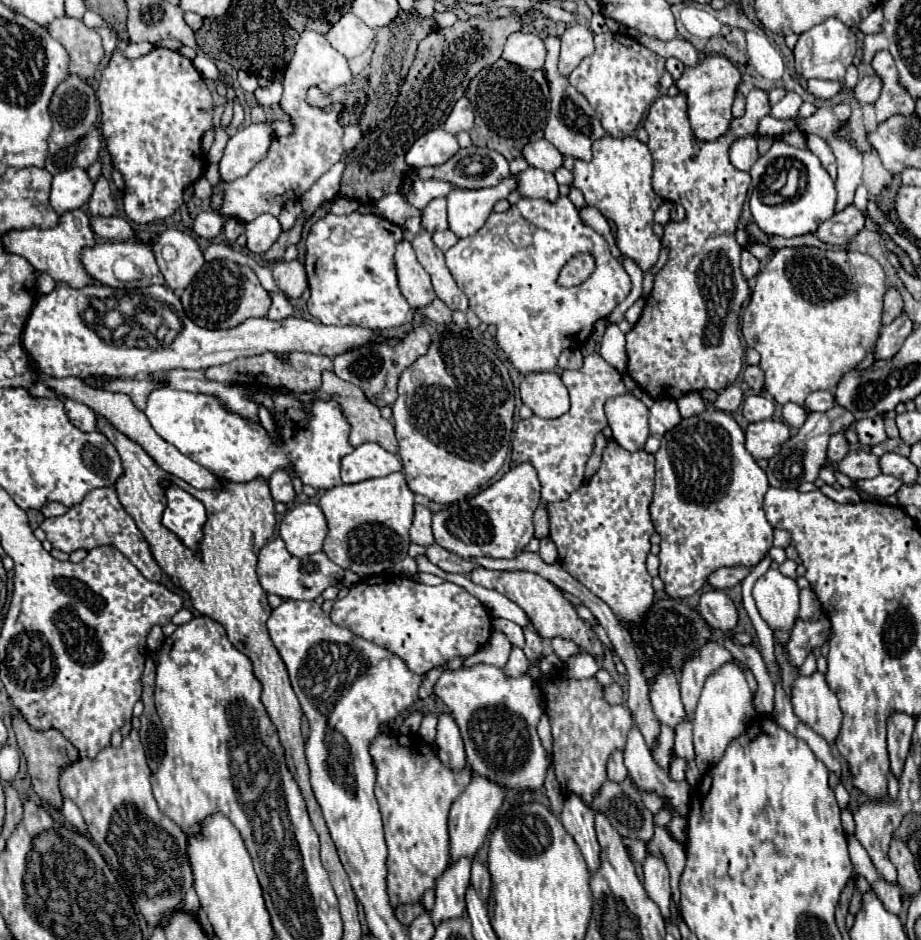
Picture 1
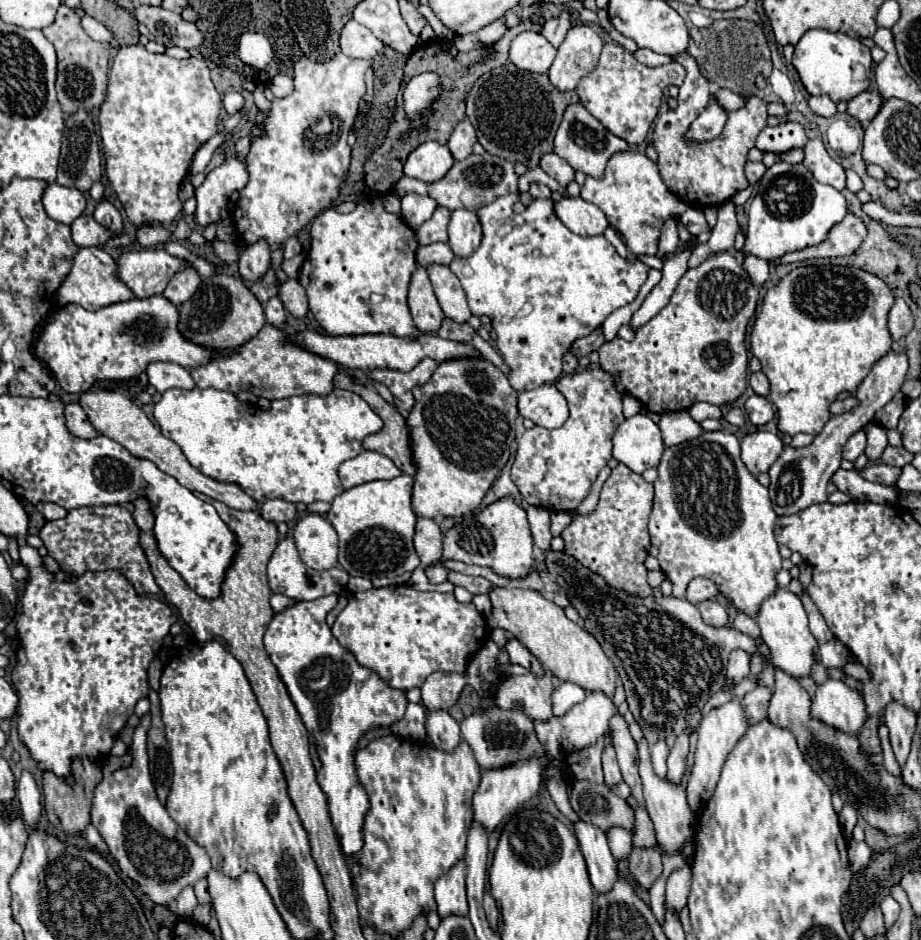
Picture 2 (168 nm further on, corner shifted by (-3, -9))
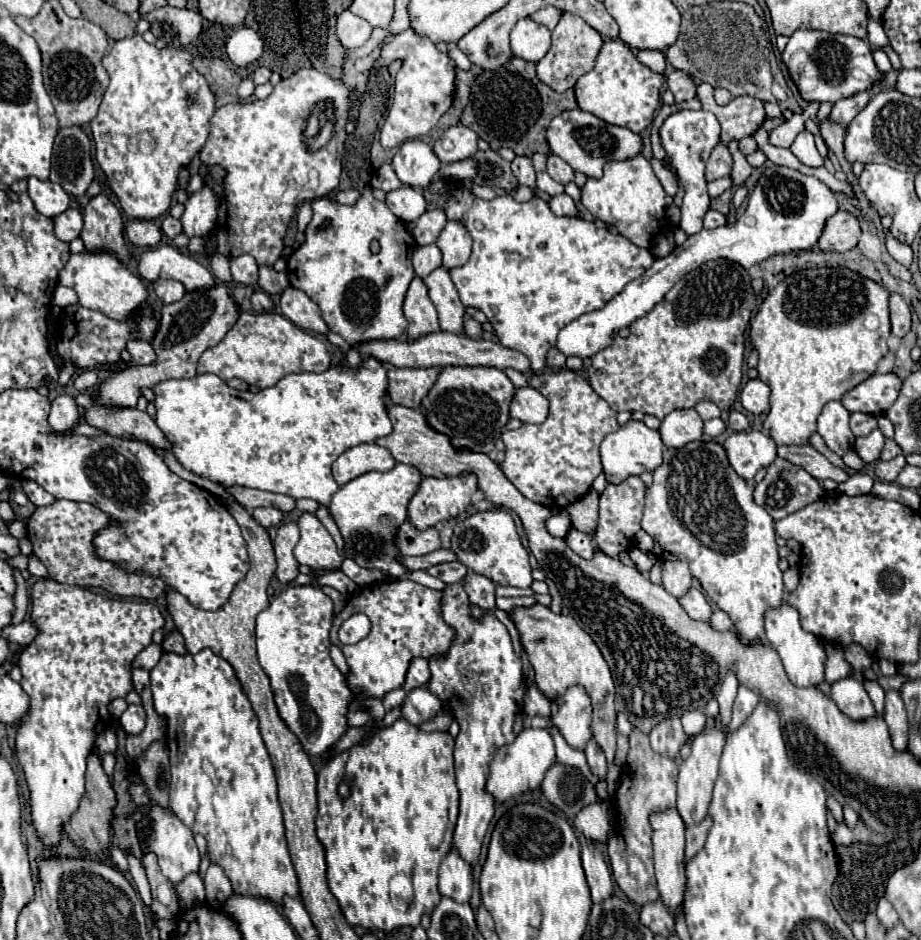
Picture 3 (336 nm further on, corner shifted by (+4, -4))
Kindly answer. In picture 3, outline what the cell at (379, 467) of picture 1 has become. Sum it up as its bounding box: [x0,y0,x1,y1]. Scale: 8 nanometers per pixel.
[332,443,396,487]

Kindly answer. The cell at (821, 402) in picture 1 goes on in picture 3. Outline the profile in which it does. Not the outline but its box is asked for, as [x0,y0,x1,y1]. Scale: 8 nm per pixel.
[842,373,902,413]

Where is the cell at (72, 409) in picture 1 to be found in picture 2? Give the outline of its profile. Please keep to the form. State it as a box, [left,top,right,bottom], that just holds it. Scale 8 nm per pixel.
[65,404,99,438]

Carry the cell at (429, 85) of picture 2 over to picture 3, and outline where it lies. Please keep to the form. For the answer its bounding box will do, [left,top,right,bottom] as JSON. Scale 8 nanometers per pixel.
[369,29,456,149]

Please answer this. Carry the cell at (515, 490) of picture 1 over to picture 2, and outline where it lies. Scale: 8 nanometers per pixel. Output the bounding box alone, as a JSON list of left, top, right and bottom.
[439,496,533,580]

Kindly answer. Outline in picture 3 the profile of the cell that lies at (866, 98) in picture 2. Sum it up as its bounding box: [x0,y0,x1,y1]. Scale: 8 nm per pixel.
[828,93,870,127]

